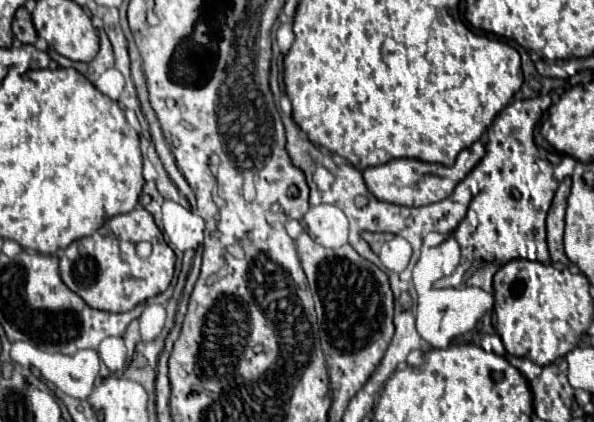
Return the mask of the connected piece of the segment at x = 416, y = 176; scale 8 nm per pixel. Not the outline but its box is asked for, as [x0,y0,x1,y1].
[363,141,485,207]

